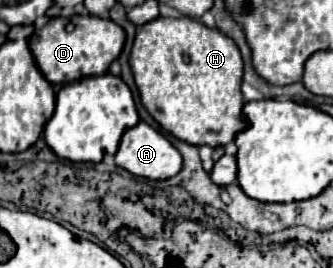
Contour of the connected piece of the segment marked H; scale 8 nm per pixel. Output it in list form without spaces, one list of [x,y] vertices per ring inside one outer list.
[[[159,16],[143,24],[135,34],[129,64],[143,106],[155,118],[155,122],[175,138],[193,146],[201,146],[201,144],[223,146],[231,142],[239,130],[245,128],[245,120],[241,118],[243,60],[235,42],[229,36],[225,36],[221,30],[207,28],[199,20],[191,20],[187,16],[181,18]]]

